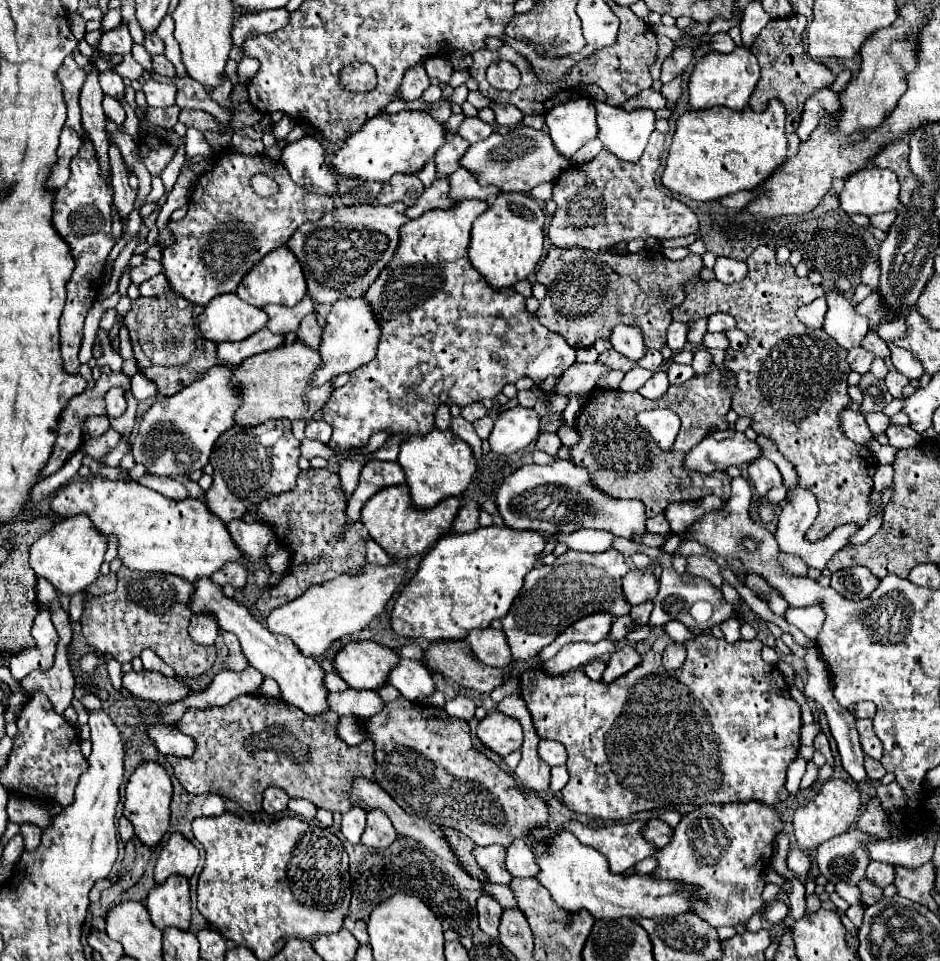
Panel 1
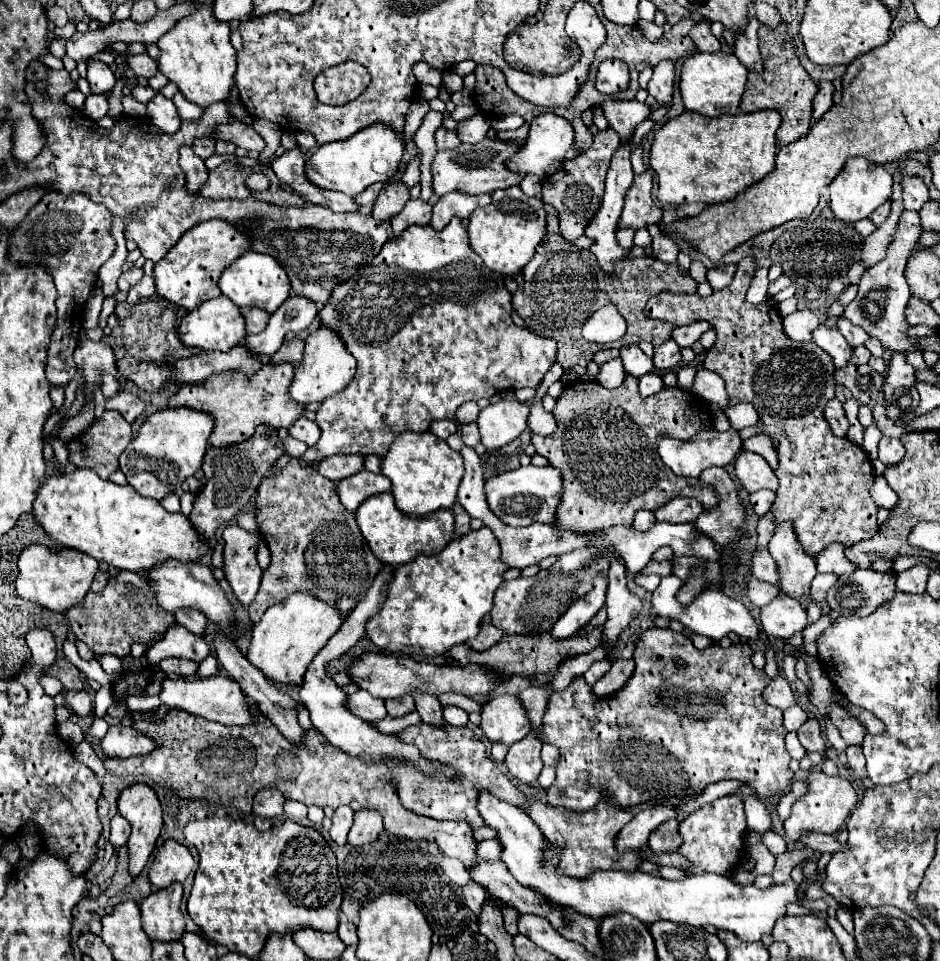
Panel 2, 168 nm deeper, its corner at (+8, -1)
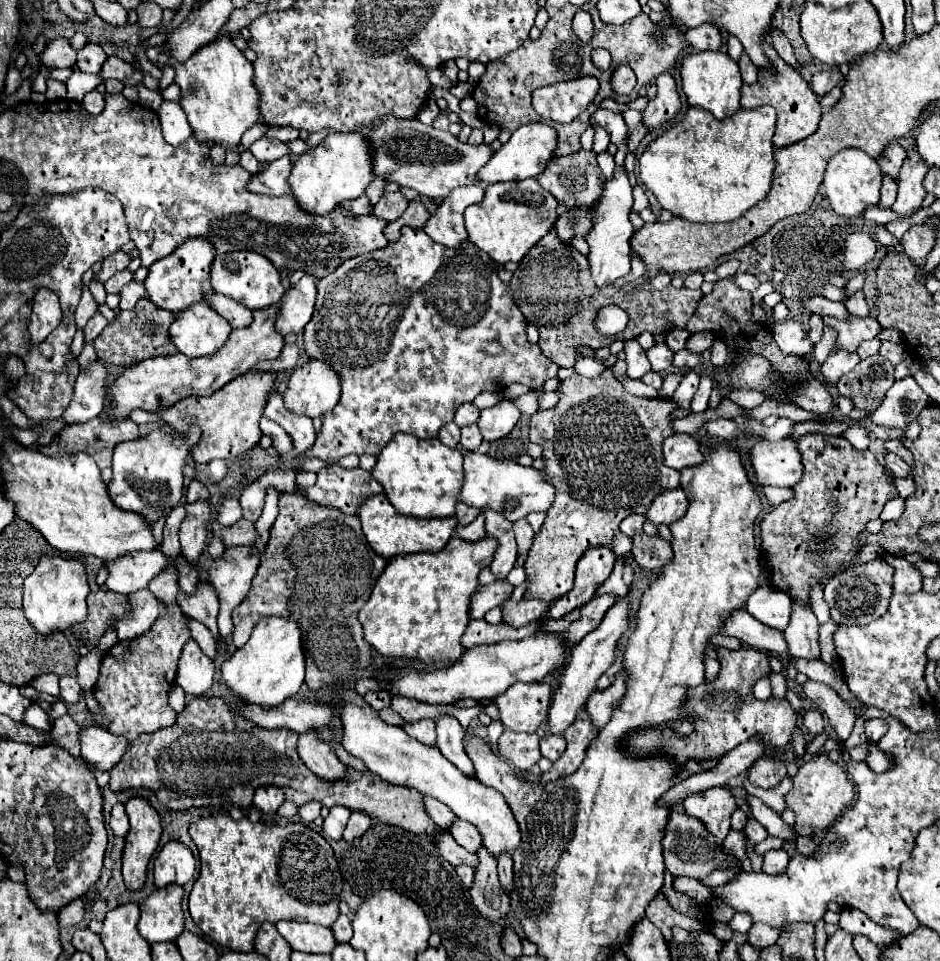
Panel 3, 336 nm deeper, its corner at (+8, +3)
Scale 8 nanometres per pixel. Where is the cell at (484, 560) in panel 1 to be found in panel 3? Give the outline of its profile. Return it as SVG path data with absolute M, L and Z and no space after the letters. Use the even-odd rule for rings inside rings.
M453 536L437 554L405 554L391 558L383 574L377 578L367 604L359 612L365 640L387 658L409 658L423 664L437 664L443 660L457 662L463 654L461 636L469 624L469 602L475 588L479 586L477 576L485 566L491 564L493 552L495 542L489 536L475 544Z

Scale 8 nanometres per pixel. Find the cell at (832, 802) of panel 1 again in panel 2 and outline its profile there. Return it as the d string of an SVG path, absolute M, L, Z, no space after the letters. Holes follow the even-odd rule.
M813 770L807 776L809 792L805 798L797 800L791 808L791 816L785 820L785 838L789 842L799 842L805 832L817 832L817 834L835 834L851 814L851 810L857 804L857 792L853 786L841 778L841 776L827 776L819 770Z

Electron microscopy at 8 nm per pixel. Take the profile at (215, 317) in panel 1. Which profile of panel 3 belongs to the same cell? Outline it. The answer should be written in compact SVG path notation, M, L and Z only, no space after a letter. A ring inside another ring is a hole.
M195 302L175 316L169 326L169 340L187 358L199 358L217 352L225 344L229 332L231 326L227 320L211 312L207 304Z

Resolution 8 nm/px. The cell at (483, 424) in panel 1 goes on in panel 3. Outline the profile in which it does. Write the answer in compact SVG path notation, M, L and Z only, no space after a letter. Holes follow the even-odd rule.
M471 424L471 426L461 428L461 446L463 446L463 448L467 448L467 450L477 450L481 442L483 442L483 438L481 438L481 432L479 432L477 424Z

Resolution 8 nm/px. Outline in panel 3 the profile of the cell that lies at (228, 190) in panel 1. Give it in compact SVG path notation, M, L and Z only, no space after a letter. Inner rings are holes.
M203 238L187 240L181 244L171 256L165 256L157 260L153 266L149 266L149 274L145 278L145 290L147 298L163 310L169 312L181 312L193 302L199 302L203 292L211 290L209 286L209 264L215 258L215 248L211 248L211 242Z

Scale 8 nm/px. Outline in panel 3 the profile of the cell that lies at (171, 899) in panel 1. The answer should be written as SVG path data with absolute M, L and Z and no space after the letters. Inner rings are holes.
M171 884L155 890L145 902L139 904L141 918L137 924L139 934L149 942L173 942L183 932L183 886Z

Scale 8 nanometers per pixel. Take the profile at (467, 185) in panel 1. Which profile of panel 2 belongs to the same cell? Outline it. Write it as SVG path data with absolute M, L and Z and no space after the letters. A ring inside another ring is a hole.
M459 190L449 192L449 194L441 196L437 200L437 204L433 206L431 224L439 230L439 228L447 226L453 216L467 220L475 208L489 206L489 204L491 204L491 196L469 196L469 194L463 194Z

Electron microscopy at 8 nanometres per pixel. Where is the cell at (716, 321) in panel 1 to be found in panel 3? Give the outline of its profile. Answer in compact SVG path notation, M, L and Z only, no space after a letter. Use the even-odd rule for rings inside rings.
M675 328L675 330L671 330L669 336L667 336L667 346L669 346L669 350L671 350L671 352L683 350L689 336L691 336L691 334L689 334L685 328Z

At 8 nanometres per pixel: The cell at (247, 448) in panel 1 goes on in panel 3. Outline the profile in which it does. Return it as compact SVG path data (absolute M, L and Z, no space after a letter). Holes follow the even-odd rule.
M205 500L205 502L187 504L185 510L187 510L187 516L185 516L185 520L181 522L181 528L179 528L181 554L185 556L185 560L195 564L197 558L201 556L203 548L205 548L207 524L209 524L209 518L211 518L211 506Z

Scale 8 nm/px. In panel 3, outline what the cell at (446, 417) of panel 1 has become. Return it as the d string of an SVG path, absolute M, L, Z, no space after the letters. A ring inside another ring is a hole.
M449 422L447 426L443 426L439 430L439 436L437 436L443 444L447 444L449 448L455 448L459 444L459 426L455 422Z

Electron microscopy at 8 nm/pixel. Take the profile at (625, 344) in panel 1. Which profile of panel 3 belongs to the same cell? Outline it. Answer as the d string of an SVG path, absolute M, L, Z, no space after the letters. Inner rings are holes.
M629 340L625 342L625 362L627 362L627 376L633 380L641 380L645 372L651 370L651 366L647 364L647 356L645 350L639 346L637 340Z

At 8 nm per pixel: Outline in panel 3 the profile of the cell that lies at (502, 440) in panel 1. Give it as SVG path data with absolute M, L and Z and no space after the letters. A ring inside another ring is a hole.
M501 400L499 404L495 404L493 408L487 408L487 410L481 410L481 416L479 416L479 430L483 434L483 438L487 442L493 442L493 440L499 440L503 436L507 436L513 426L517 424L519 420L519 408L509 402L509 400Z

